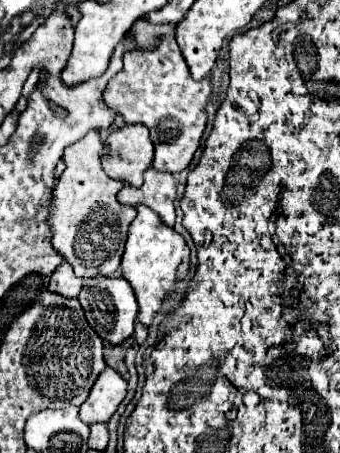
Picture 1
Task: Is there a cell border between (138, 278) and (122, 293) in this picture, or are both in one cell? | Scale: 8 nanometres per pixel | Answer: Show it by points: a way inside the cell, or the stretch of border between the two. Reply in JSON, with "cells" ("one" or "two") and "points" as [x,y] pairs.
{"cells":"two","points":[[122,277],[127,279],[127,282],[131,284],[131,288],[133,288],[133,290],[135,291],[135,296],[140,308],[136,319],[137,322]]}

